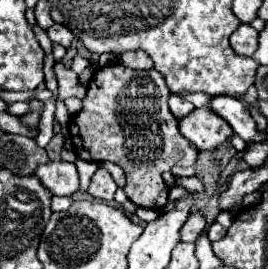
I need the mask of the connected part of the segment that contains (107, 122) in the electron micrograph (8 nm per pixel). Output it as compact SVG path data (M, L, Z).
M120 62L100 66L88 82L84 108L70 122L70 138L78 158L114 162L126 170L124 192L136 206L160 210L168 202L162 172L172 166L194 166L198 150L178 132L178 118L168 110L166 82L158 70L134 70Z

